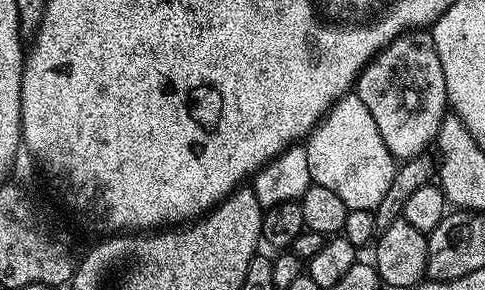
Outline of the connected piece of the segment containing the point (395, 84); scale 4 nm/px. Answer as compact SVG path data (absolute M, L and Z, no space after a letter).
M409 31L398 40L387 45L386 48L375 57L370 65L366 65L363 72L359 74L357 82L357 96L363 100L365 107L369 107L369 115L373 115L374 121L377 123L377 131L381 131L381 139L385 139L385 147L389 147L389 151L396 159L406 159L409 157L417 157L420 153L428 148L427 144L434 142L439 135L439 128L443 122L445 114L448 112L447 92L445 91L445 71L441 71L441 59L437 59L437 51L435 44L431 38L430 32L427 31Z

